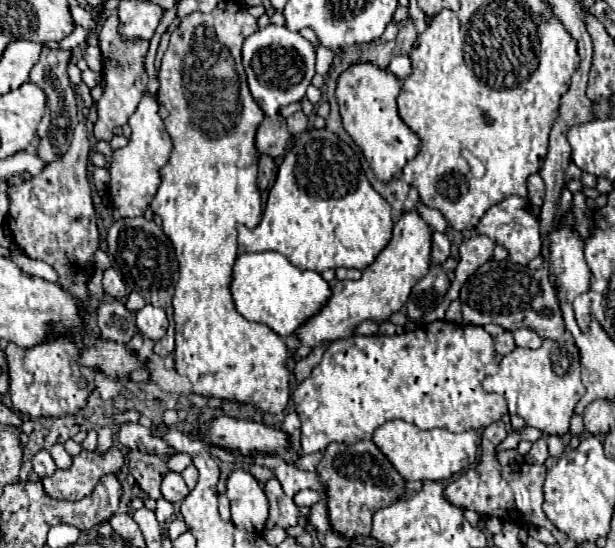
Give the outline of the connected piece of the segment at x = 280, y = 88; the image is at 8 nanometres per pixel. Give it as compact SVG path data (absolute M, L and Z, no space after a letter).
M268 25L244 41L242 61L248 75L248 85L252 97L266 115L276 115L278 109L304 97L306 87L314 77L314 59L316 55L312 45L300 33L288 31L286 27Z

